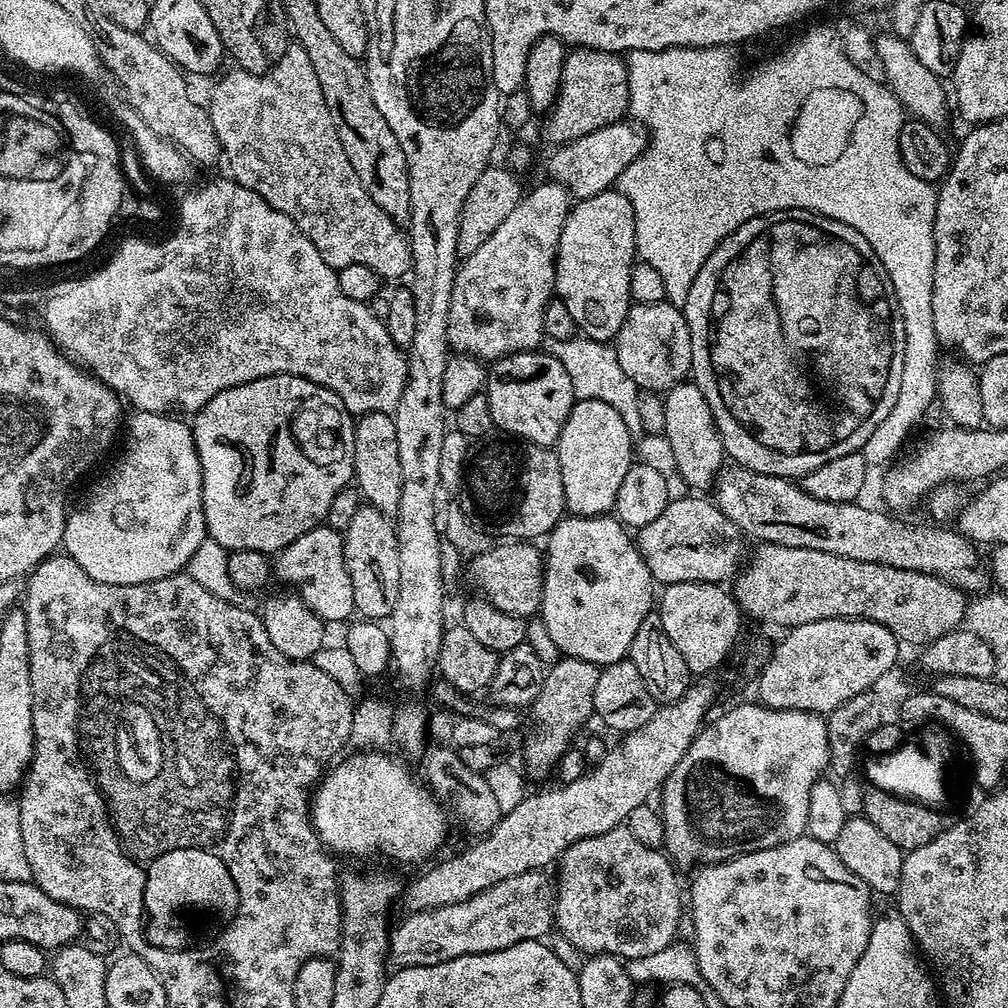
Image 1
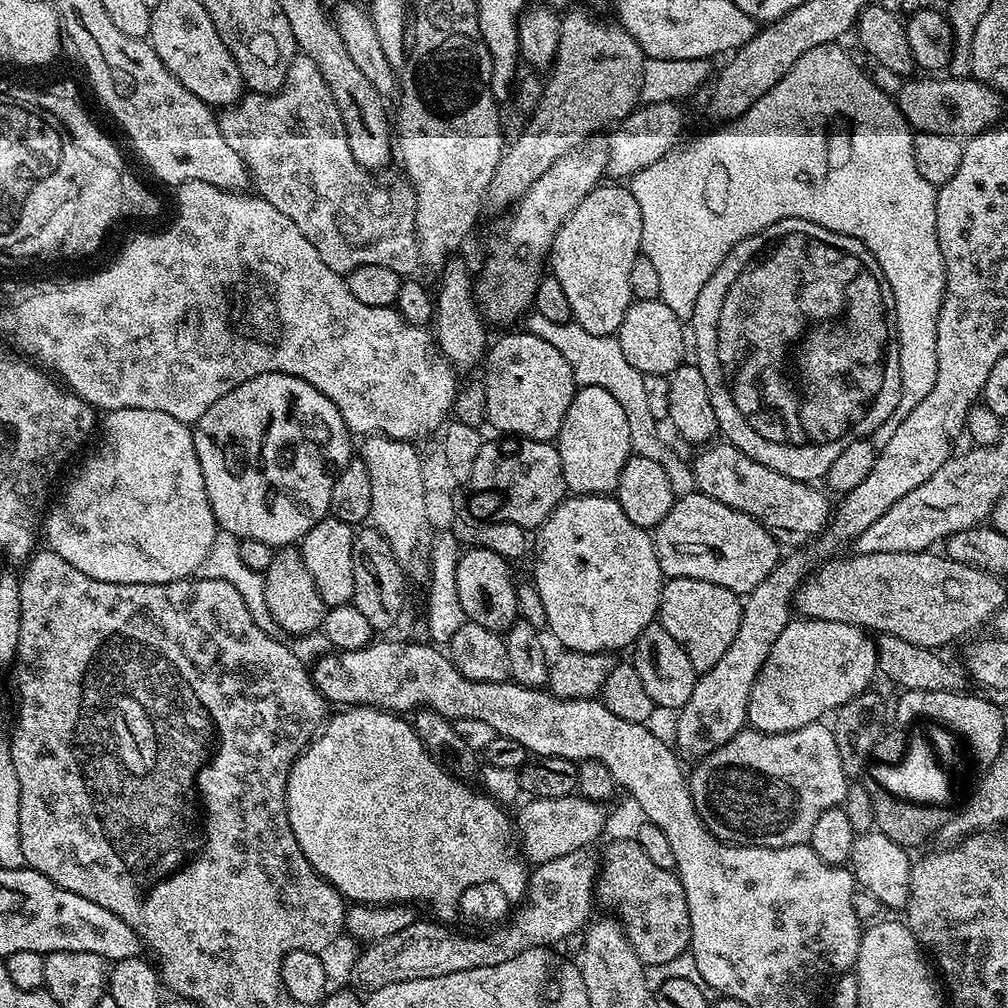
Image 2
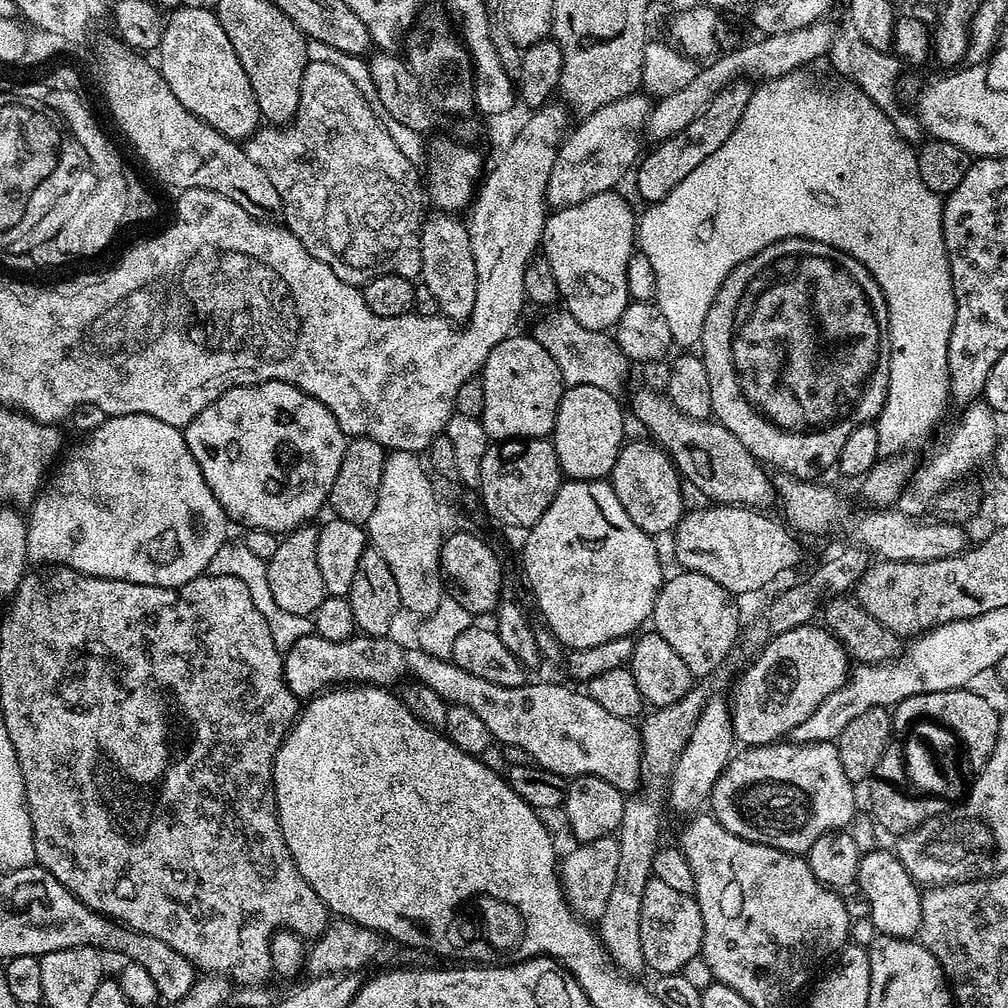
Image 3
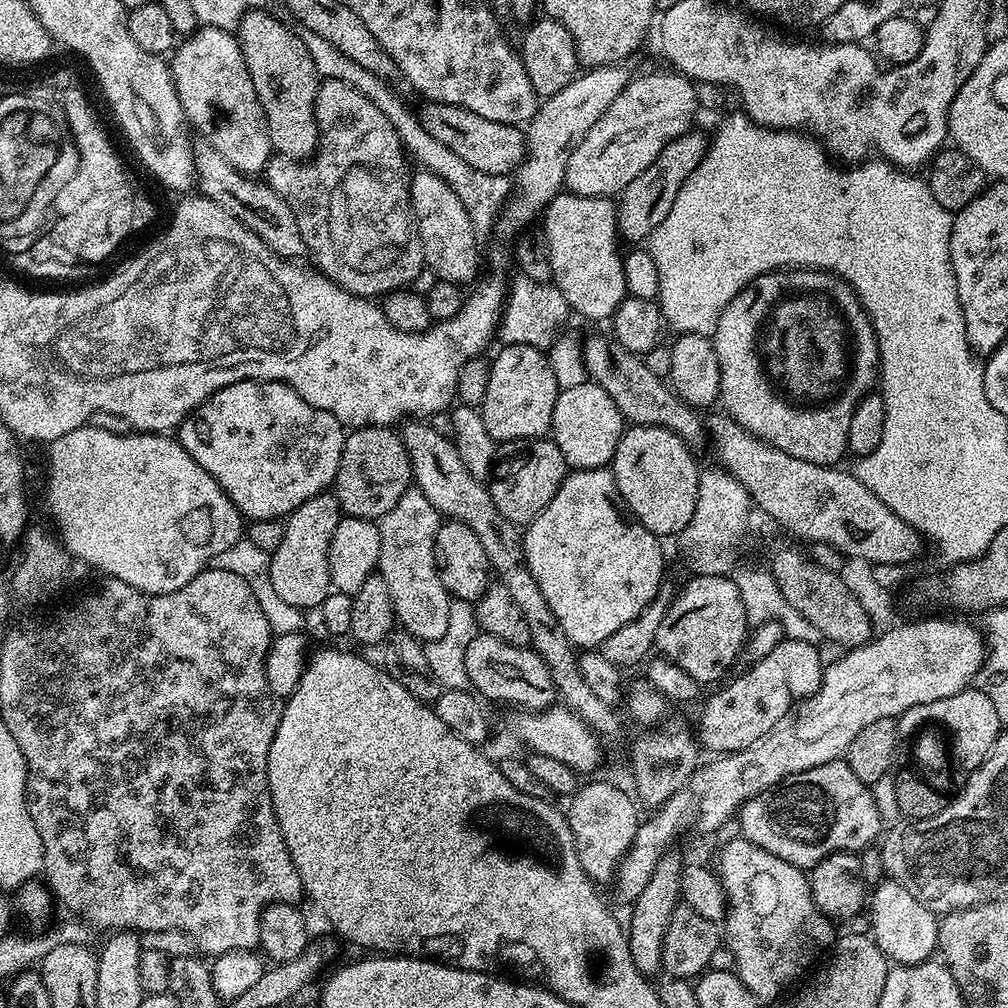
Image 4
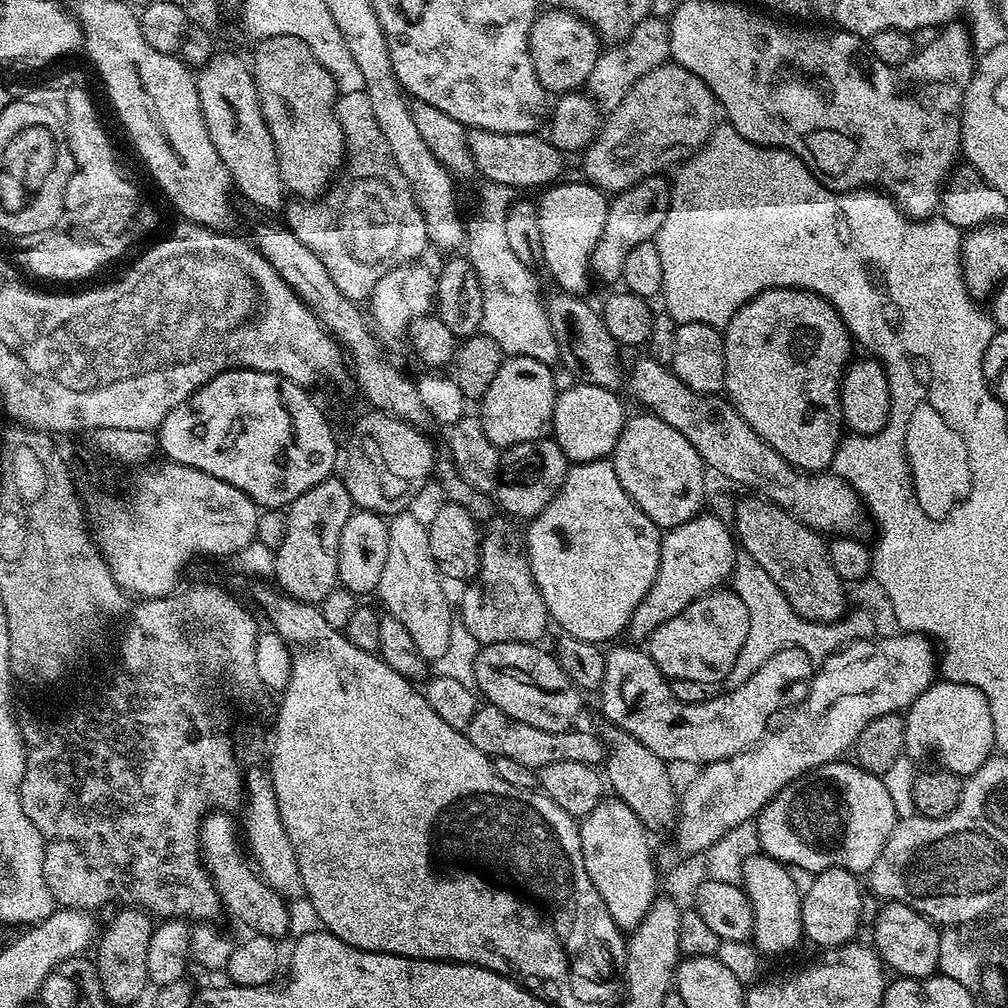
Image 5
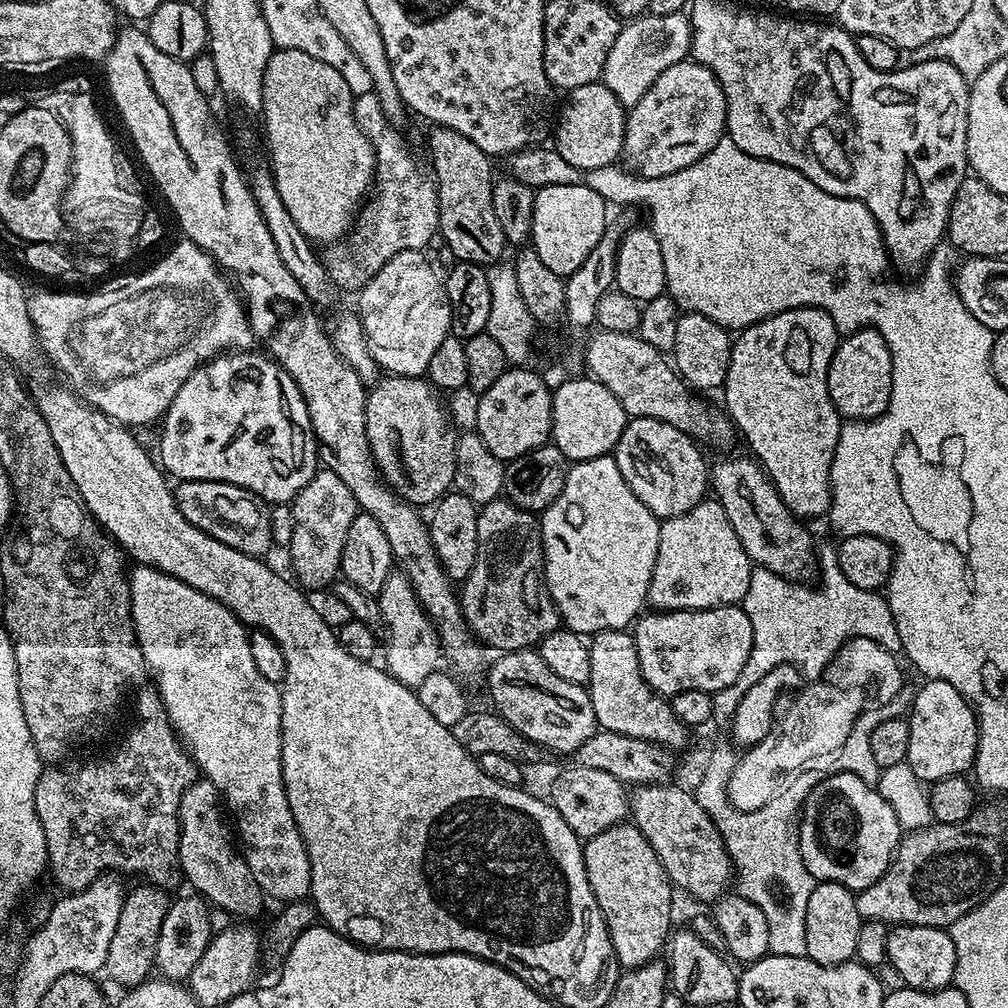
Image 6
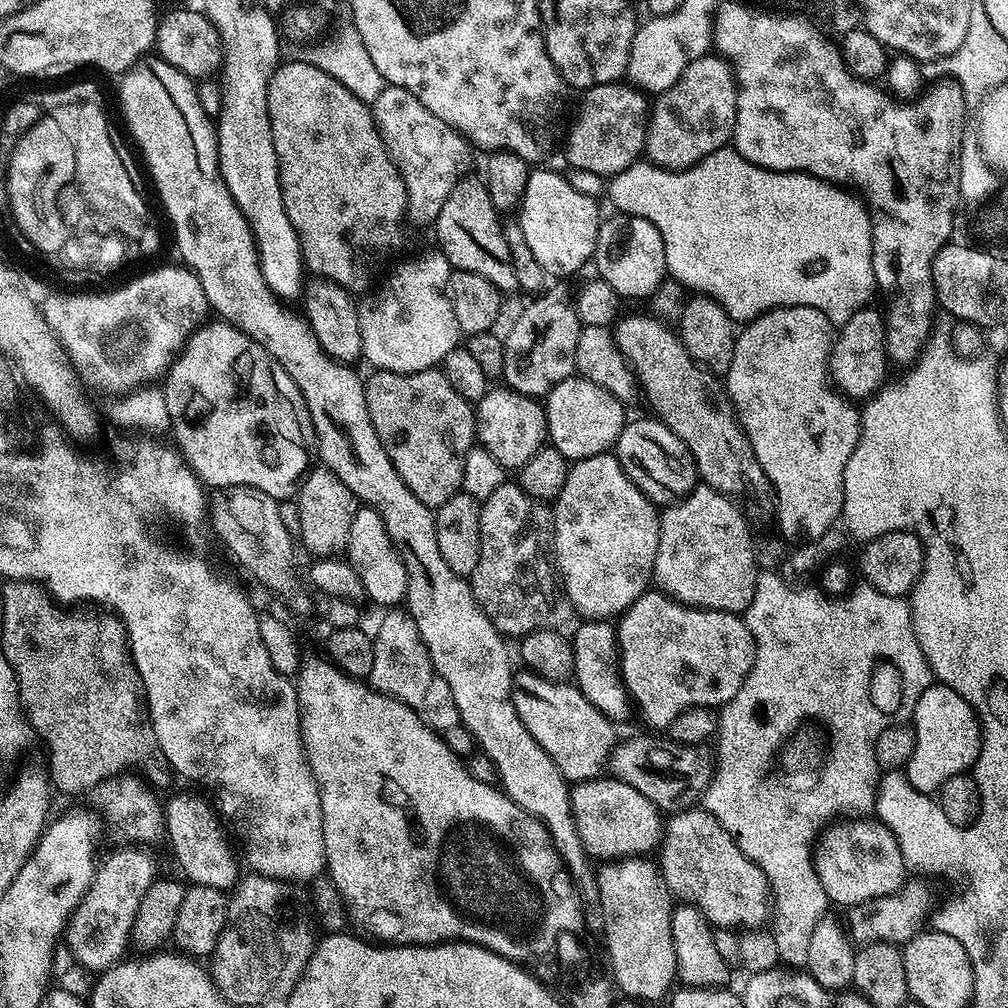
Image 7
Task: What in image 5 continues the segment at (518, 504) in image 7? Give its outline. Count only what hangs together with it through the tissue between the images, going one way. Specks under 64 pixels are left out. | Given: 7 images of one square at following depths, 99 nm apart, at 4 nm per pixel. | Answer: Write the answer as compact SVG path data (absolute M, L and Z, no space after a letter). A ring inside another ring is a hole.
M496 518L487 525L488 532L486 528L480 541L480 569L460 596L458 617L482 646L498 642L535 644L543 641L544 631L550 628L548 607L528 565L525 537L515 526L508 518Z

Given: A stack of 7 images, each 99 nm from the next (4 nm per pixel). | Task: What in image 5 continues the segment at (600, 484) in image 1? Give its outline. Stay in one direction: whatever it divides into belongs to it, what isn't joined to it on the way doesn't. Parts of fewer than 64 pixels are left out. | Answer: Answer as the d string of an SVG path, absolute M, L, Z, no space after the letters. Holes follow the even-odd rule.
M575 382L561 391L554 402L551 435L572 464L585 464L591 460L611 457L616 448L618 434L622 434L626 411L624 404L611 388Z

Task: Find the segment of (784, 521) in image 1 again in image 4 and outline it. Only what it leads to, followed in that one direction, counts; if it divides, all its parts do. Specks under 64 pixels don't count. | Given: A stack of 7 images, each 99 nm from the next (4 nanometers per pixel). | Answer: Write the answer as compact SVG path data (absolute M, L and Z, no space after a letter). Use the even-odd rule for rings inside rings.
M592 336L589 340L585 339L583 341L584 370L591 383L602 386L602 390L606 390L606 394L610 394L610 398L614 398L614 406L618 406L618 410L624 416L625 421L629 425L662 426L666 430L678 434L678 438L682 438L684 443L689 446L705 443L706 424L703 419L699 420L699 413L680 399L661 377L655 376L650 370L646 370L643 359L637 353L626 350L623 346L617 344L615 339L605 336Z

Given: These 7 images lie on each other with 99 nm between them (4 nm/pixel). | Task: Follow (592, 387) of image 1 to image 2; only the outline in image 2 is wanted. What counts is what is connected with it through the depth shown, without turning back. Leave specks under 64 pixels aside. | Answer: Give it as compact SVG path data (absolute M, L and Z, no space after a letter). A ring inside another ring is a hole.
M537 312L529 313L525 317L525 322L525 331L545 339L550 346L555 346L561 351L566 362L569 362L571 372L574 374L579 387L601 386L617 399L629 425L633 455L650 458L652 462L662 466L666 478L670 481L673 497L679 498L697 491L696 479L693 476L691 465L660 438L659 421L654 419L651 409L647 406L647 395L643 390L642 381L644 374L636 370L630 362L627 362L617 337L590 334L575 321L552 322Z

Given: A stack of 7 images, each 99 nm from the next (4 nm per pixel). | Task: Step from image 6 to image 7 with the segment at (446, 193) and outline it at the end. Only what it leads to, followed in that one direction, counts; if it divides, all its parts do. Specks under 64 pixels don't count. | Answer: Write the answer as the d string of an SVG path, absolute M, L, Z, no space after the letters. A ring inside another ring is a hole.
M479 175L457 179L454 190L442 202L434 231L439 251L455 270L470 270L470 274L482 274L502 294L516 292L520 283L514 274L514 262L510 258L510 246L504 233L501 213L490 202L488 186Z

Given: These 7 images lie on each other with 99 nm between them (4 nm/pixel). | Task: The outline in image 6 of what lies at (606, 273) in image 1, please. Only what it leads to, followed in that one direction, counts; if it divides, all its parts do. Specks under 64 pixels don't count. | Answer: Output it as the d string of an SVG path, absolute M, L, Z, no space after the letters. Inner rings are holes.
M583 182L570 186L537 188L535 194L534 226L530 246L538 254L538 258L542 258L543 264L549 270L554 270L554 274L566 278L570 274L574 274L574 270L578 270L578 266L582 266L582 262L586 262L590 250L594 250L594 246L598 246L598 238L602 238L604 229L610 220L607 212L609 209L606 207L606 201Z

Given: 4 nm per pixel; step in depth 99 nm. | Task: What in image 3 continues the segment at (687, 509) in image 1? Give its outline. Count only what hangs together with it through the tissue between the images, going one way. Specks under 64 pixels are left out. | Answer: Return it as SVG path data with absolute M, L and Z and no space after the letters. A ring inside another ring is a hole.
M716 504L685 511L674 529L681 569L706 574L733 594L756 592L788 572L800 560L800 544L791 528L772 514L734 504Z

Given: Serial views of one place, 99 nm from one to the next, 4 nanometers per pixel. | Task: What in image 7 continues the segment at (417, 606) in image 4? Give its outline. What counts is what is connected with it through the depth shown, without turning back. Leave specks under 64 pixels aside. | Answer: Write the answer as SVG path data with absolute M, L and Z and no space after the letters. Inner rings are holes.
M388 610L383 615L382 626L379 626L372 641L374 666L370 677L371 687L418 710L434 675L432 659L422 642L422 634L418 634L418 626L407 611Z

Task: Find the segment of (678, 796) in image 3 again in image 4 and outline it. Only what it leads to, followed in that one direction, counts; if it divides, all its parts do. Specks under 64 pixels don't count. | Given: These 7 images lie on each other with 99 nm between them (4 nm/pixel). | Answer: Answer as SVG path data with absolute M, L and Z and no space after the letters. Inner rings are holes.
M669 851L654 866L654 874L650 874L650 882L646 882L646 890L638 894L638 898L631 905L632 917L629 918L626 935L630 958L639 972L653 974L662 968L662 946L664 945L664 930L672 923L672 912L681 903L680 876L683 874L685 861L681 853Z

